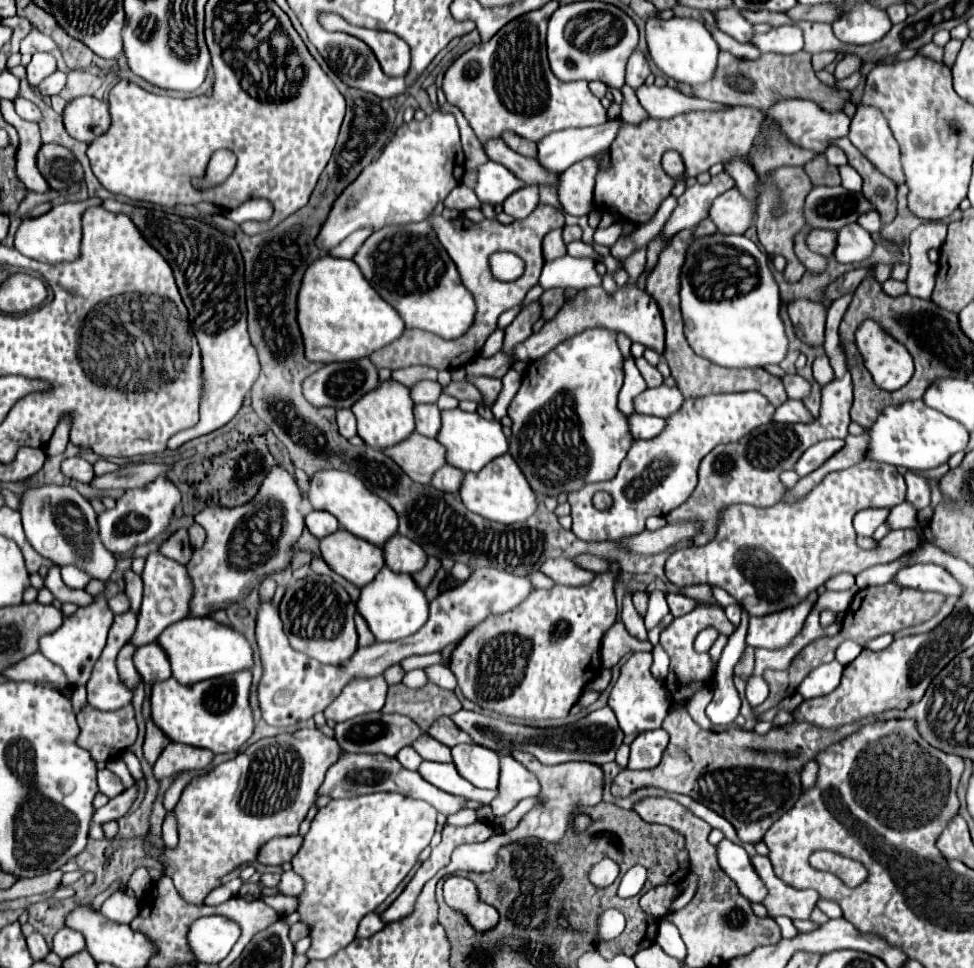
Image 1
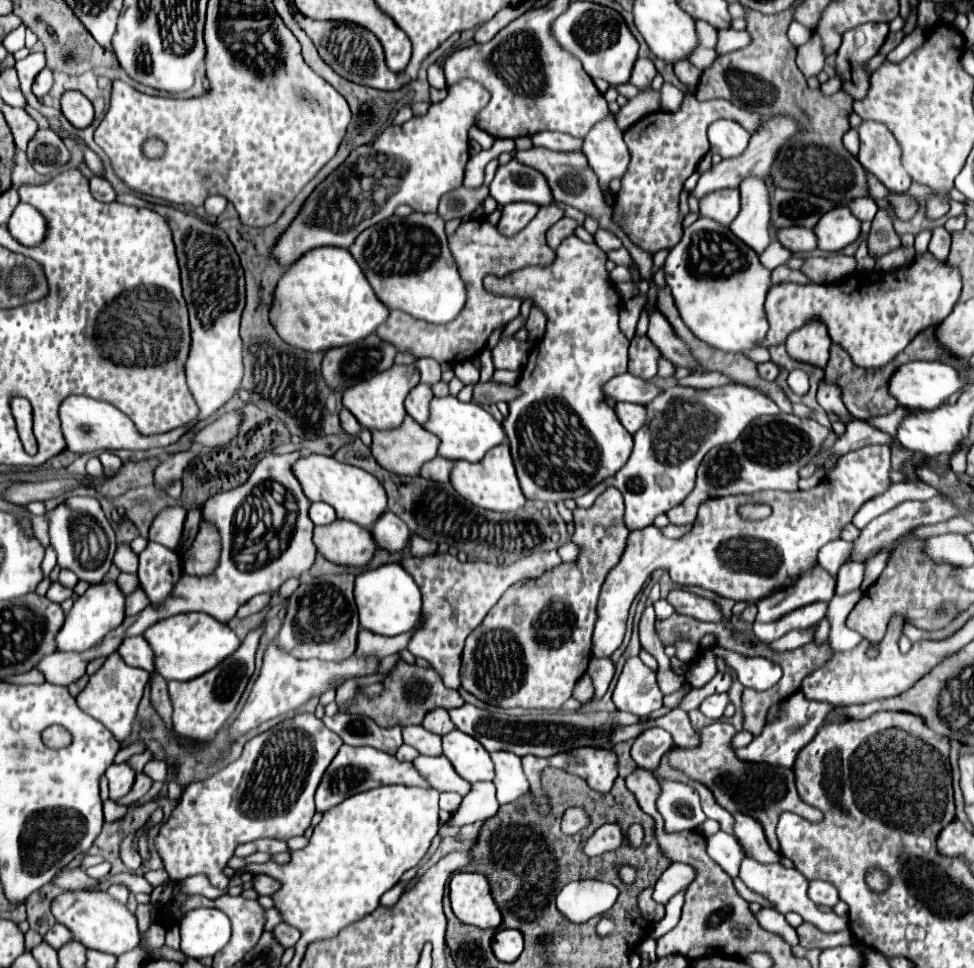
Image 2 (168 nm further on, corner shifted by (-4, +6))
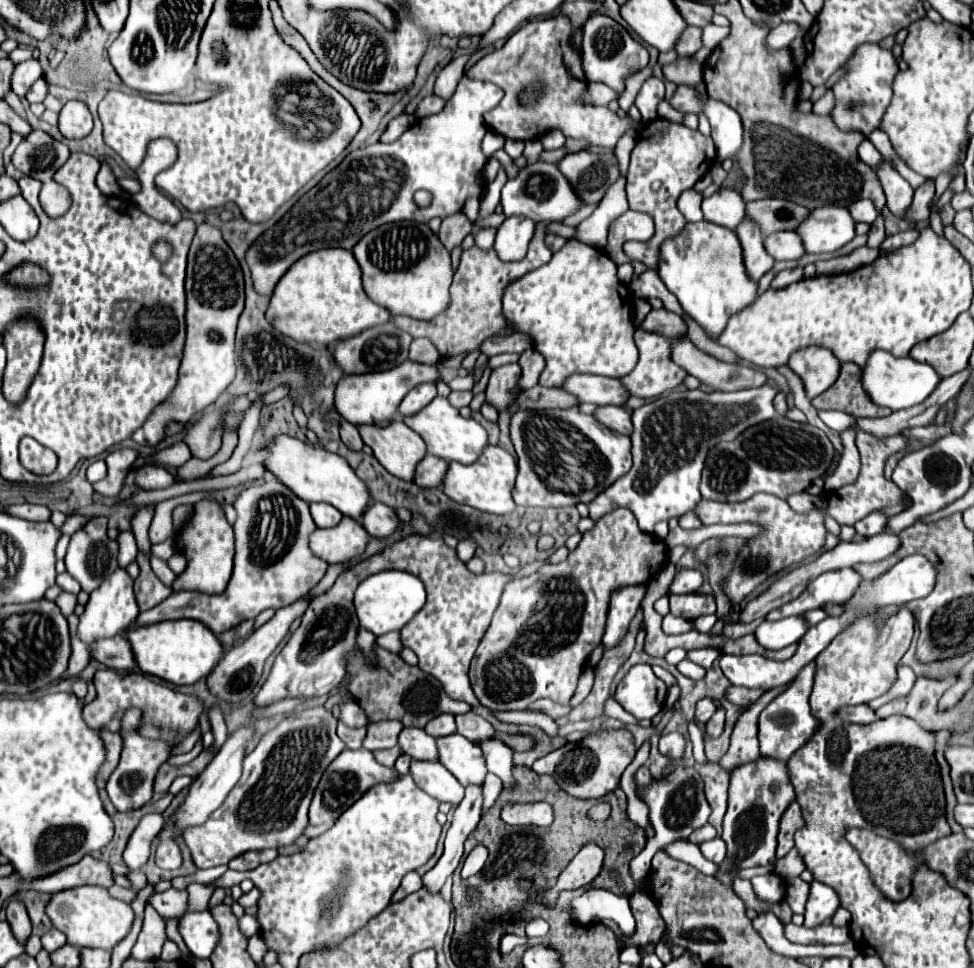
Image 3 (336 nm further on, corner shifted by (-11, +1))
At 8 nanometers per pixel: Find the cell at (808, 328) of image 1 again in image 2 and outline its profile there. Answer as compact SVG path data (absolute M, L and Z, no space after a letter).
M810 320L786 338L786 350L794 360L824 368L828 362L830 342L826 326L820 320Z

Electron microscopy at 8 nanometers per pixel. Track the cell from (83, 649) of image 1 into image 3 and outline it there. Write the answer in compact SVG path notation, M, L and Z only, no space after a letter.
M119 567L91 593L89 603L85 605L85 613L79 617L77 633L85 643L93 643L97 637L111 637L125 631L129 625L135 623L137 615L139 615L139 605L133 593L133 579L127 575L125 569Z

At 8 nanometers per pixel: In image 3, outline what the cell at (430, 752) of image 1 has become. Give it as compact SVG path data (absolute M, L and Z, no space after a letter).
M405 727L399 735L399 747L403 753L411 755L413 759L423 759L423 761L435 761L437 759L435 739L431 735L427 735L423 729Z

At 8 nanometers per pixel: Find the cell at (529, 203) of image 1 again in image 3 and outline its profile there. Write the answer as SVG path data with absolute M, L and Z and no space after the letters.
M523 217L505 219L497 229L497 237L493 245L497 257L507 263L523 259L527 255L527 245L533 233L535 233L535 223L531 223L531 219L523 219Z

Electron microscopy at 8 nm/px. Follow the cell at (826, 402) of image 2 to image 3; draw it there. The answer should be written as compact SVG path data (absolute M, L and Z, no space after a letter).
M855 427L843 431L841 437L843 437L845 451L841 455L841 461L839 461L839 467L835 469L835 473L825 479L825 491L835 491L847 483L853 483L859 475L859 469L861 469L859 451L855 447Z

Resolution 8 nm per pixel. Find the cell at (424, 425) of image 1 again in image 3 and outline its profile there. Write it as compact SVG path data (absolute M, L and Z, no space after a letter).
M421 383L421 385L417 385L415 389L411 389L411 391L403 397L403 401L401 401L401 405L399 405L399 411L401 411L401 415L405 415L405 417L415 415L417 411L421 411L421 407L429 405L435 397L437 397L437 387L435 387L435 383Z

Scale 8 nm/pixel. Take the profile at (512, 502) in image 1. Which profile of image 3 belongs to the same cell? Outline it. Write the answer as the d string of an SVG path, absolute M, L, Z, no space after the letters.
M487 445L483 449L483 453L479 455L479 459L471 465L463 465L463 463L455 463L455 461L449 463L449 469L443 477L443 491L457 503L475 507L485 513L503 515L503 513L511 513L515 509L515 503L511 499L515 475L517 475L515 457L509 455L507 451L503 451L501 447Z

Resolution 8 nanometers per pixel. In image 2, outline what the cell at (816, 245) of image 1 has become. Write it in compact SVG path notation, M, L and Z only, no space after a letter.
M790 226L780 228L776 232L776 238L782 242L782 246L790 248L792 252L812 252L818 248L814 230L808 230L804 226Z

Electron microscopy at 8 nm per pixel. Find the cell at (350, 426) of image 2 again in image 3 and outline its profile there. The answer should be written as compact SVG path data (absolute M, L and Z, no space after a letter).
M345 419L341 421L341 441L351 449L351 451L361 451L363 449L363 441L359 431L355 429L355 425L347 423Z

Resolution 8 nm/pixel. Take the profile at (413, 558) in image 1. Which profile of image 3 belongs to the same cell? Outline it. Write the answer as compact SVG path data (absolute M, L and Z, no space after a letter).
M371 501L369 507L363 511L361 525L373 537L387 537L397 529L399 519L397 519L395 511L391 507L387 507L385 503Z

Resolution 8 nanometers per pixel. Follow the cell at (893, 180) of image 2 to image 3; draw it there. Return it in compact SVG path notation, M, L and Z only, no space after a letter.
M885 159L881 167L875 169L881 183L883 183L883 191L887 195L887 207L889 211L899 217L905 219L903 215L907 215L905 211L909 209L911 201L913 201L913 187L893 169L893 165Z

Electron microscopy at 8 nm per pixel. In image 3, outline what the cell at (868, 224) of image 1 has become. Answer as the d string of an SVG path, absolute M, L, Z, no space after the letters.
M859 199L859 201L851 203L849 213L855 221L861 221L861 223L873 223L877 217L877 209L869 199Z

